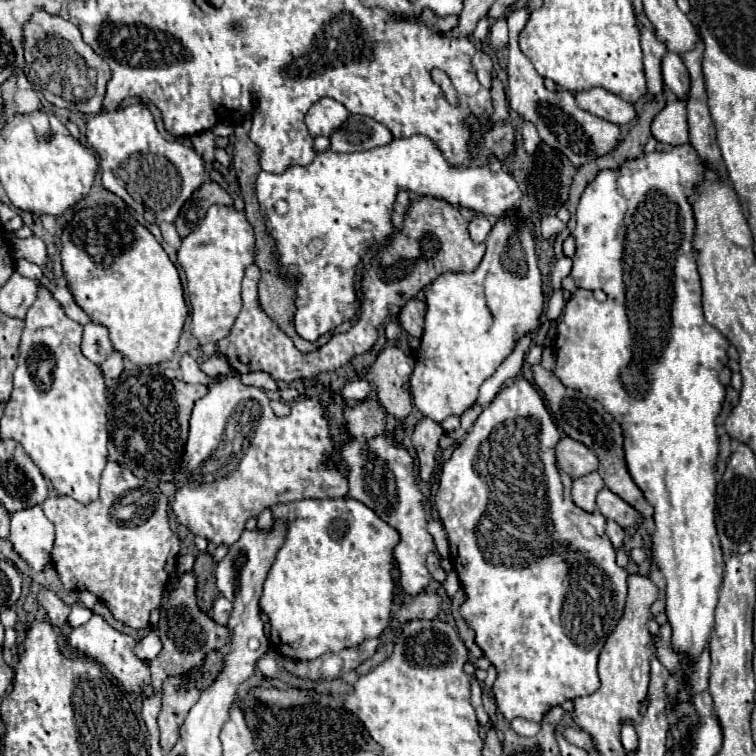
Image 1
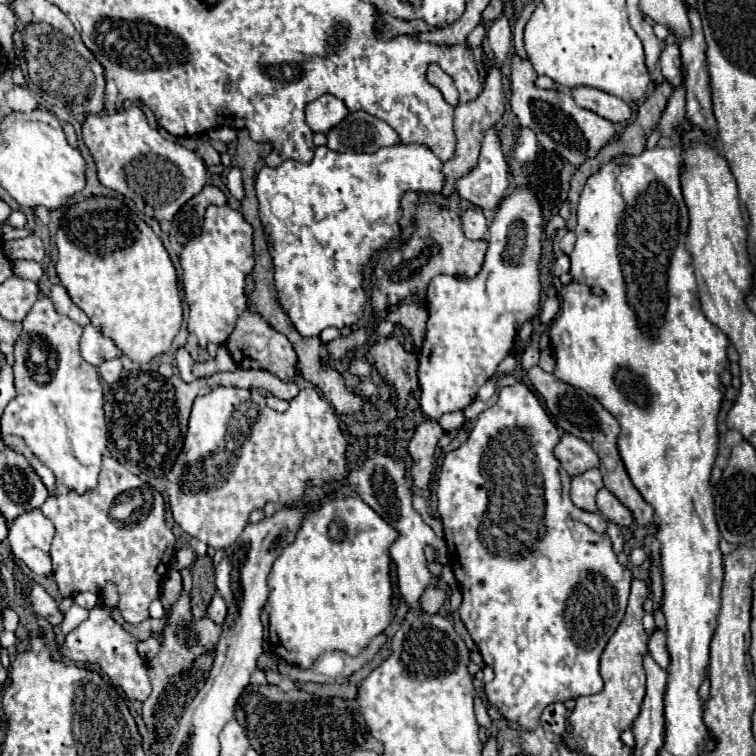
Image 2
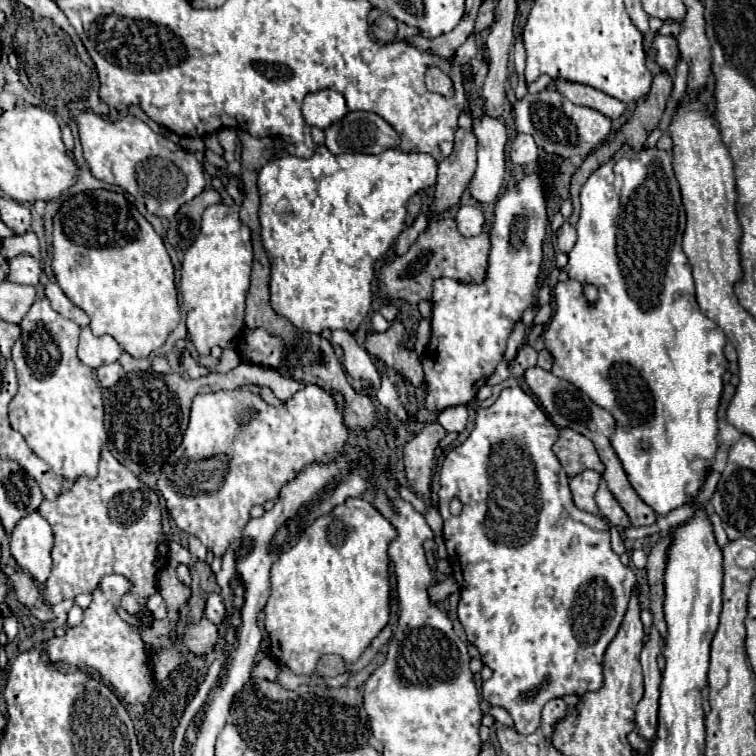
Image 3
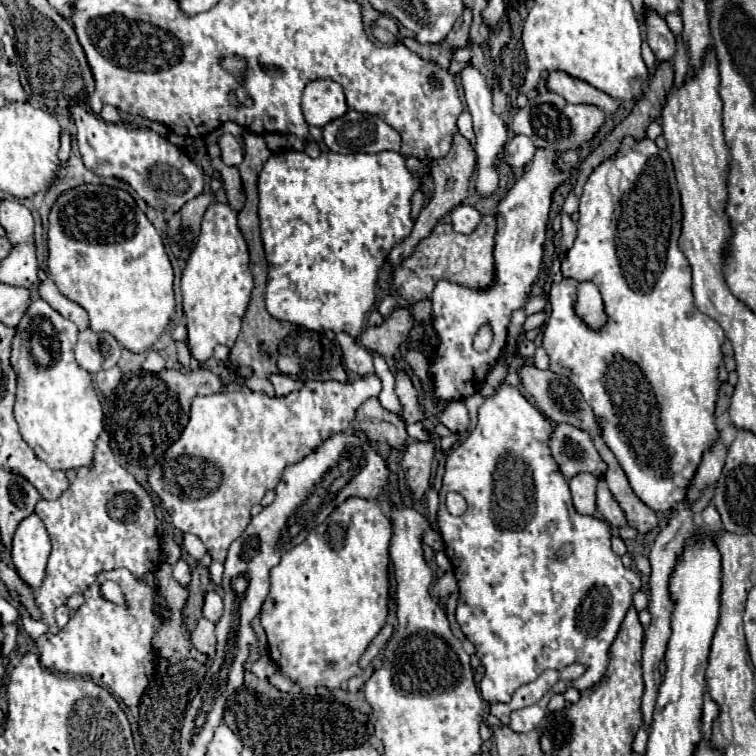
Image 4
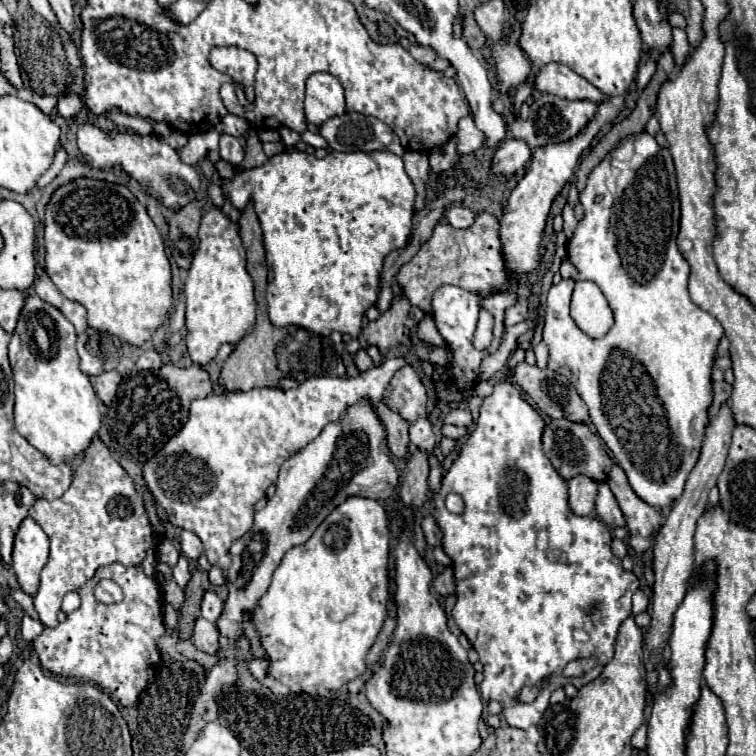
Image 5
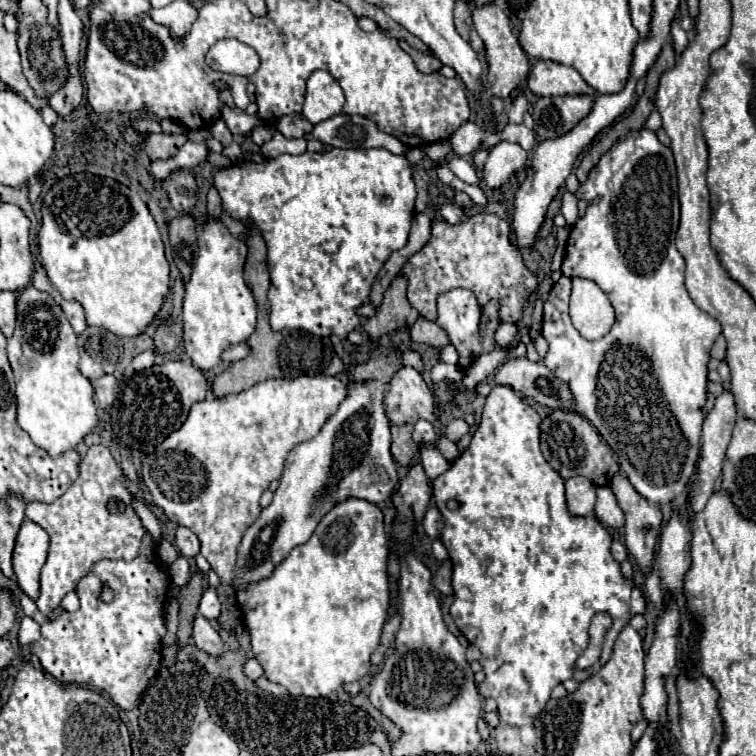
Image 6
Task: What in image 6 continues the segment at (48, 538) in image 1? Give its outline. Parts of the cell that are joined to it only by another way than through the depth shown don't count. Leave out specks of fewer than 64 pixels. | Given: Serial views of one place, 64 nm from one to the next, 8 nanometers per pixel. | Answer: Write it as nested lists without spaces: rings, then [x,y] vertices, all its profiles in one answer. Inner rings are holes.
[[[30,520],[22,522],[22,528],[16,536],[12,562],[14,562],[14,574],[16,574],[20,588],[32,600],[36,600],[38,590],[40,590],[38,576],[48,556],[48,542],[50,542],[48,534],[38,524]]]

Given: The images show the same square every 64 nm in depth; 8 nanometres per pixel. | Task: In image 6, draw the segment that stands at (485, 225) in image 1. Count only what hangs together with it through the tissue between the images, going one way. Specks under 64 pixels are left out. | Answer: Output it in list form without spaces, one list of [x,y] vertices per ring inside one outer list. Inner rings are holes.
[[[442,204],[440,206],[440,214],[448,224],[460,224],[466,222],[470,216],[464,212],[464,208],[456,206],[456,204]]]

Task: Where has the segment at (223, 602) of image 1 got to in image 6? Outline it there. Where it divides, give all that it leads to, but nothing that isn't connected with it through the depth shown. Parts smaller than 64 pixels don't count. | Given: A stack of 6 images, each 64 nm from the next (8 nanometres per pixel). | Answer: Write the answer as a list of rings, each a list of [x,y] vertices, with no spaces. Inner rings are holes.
[[[208,588],[200,600],[200,614],[208,620],[216,620],[220,616],[220,600],[212,588]]]

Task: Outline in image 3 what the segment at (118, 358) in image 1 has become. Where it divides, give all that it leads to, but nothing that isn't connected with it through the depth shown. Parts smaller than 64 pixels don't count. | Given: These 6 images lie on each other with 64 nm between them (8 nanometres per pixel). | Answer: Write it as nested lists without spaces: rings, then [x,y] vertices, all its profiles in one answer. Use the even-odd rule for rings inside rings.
[[[112,362],[112,364],[100,366],[100,368],[96,370],[96,378],[98,378],[100,386],[110,388],[112,384],[116,384],[116,380],[120,380],[120,372],[122,372],[120,362]]]

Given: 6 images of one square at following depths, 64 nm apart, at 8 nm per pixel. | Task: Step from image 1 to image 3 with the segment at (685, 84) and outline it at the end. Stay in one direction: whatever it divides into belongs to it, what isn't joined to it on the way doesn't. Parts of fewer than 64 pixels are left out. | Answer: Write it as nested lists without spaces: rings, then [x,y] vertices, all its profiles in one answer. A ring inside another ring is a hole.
[[[654,36],[652,48],[656,50],[658,66],[664,72],[672,74],[672,70],[676,68],[676,62],[680,58],[680,52],[678,52],[678,46],[676,46],[676,38],[672,38],[672,36]]]

